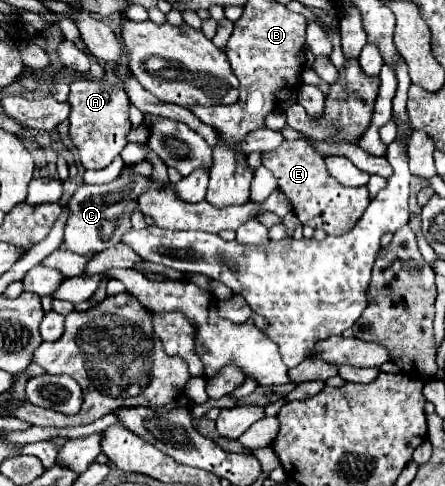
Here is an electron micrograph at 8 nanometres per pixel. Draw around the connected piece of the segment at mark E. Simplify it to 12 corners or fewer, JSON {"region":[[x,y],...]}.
{"region":[[306,140],[262,152],[304,226],[352,230],[370,202]]}

